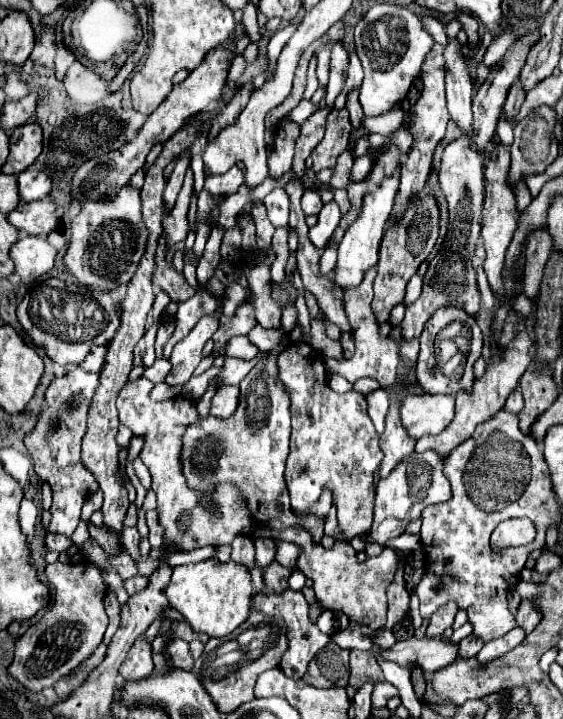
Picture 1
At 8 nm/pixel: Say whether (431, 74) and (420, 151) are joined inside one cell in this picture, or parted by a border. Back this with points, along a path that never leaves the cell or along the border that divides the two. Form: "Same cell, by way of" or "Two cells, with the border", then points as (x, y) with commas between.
Same cell, by way of (432, 120), (420, 144)

